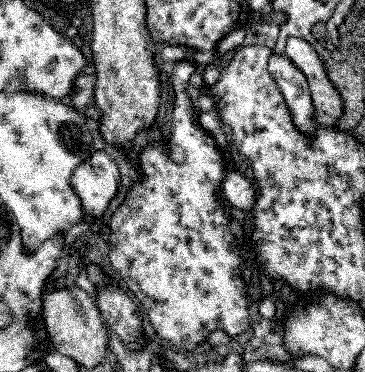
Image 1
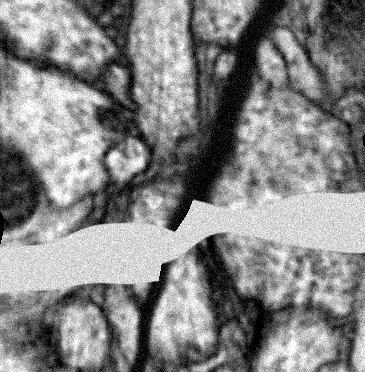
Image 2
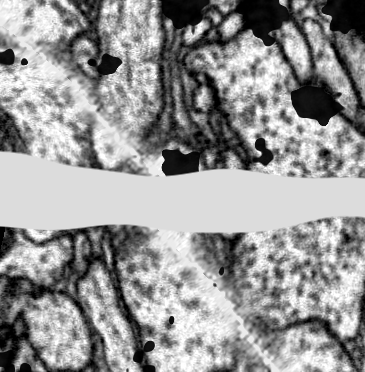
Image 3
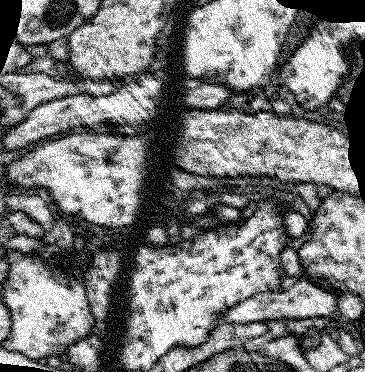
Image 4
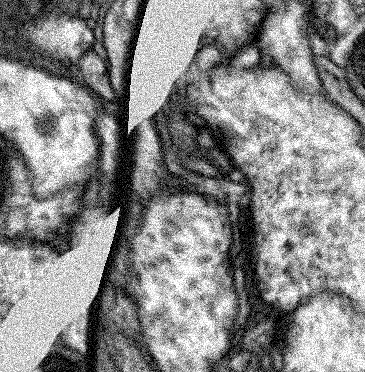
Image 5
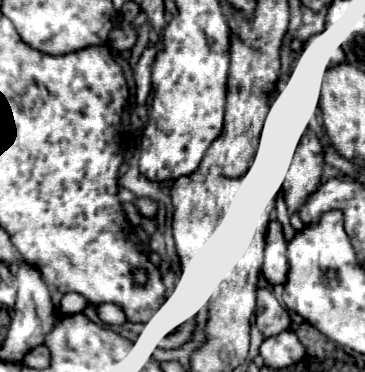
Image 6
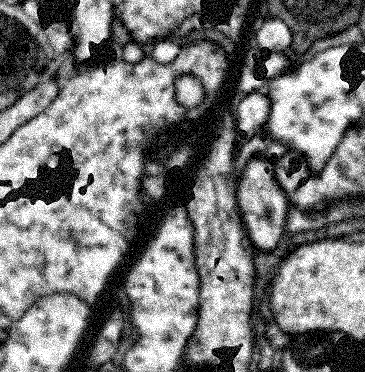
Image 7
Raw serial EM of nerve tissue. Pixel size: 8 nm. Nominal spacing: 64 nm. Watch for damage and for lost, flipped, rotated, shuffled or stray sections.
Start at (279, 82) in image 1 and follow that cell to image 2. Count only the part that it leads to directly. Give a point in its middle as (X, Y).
(272, 68)

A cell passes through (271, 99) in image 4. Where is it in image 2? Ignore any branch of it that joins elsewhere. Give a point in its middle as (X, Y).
(118, 82)

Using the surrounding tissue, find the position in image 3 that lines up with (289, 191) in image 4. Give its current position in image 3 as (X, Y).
(169, 36)

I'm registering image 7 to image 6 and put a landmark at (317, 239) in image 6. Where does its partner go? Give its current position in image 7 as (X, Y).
(297, 148)

